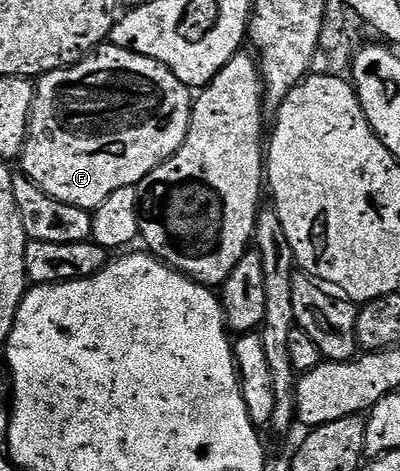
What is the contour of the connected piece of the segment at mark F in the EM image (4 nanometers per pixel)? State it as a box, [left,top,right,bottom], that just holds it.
[21,43,192,211]

